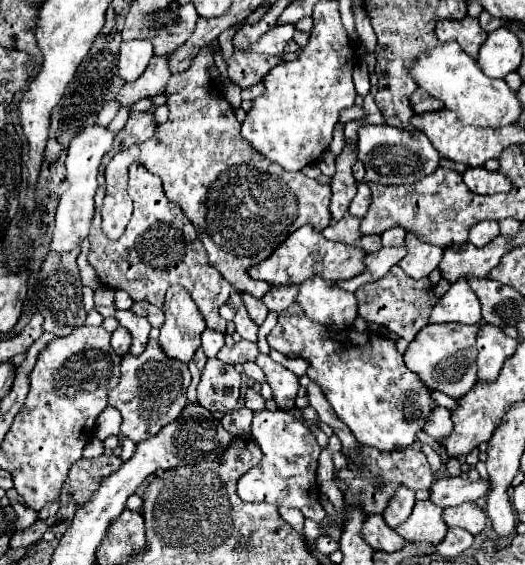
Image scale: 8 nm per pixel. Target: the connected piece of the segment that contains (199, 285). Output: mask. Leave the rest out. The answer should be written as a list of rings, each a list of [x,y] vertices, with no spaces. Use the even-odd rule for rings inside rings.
[[[136,112],[128,118],[126,126],[116,134],[114,146],[110,154],[104,158],[100,166],[98,176],[98,190],[94,196],[96,214],[90,228],[90,254],[88,262],[94,266],[100,282],[114,290],[126,290],[132,300],[148,300],[150,304],[162,308],[164,296],[170,286],[182,286],[190,292],[192,300],[198,304],[200,312],[204,314],[204,320],[210,330],[226,332],[226,320],[220,318],[218,308],[226,304],[232,286],[222,278],[218,270],[214,270],[208,264],[208,254],[192,226],[192,222],[178,210],[178,206],[172,206],[172,202],[166,202],[160,178],[150,174],[142,164],[130,166],[130,182],[128,182],[128,194],[134,200],[134,214],[132,220],[124,232],[124,236],[116,242],[110,242],[100,228],[100,208],[102,208],[102,196],[104,196],[104,168],[106,162],[120,150],[130,148],[136,142],[146,142],[152,138],[156,130],[154,116],[150,112]],[[206,298],[206,300],[204,300]]]

